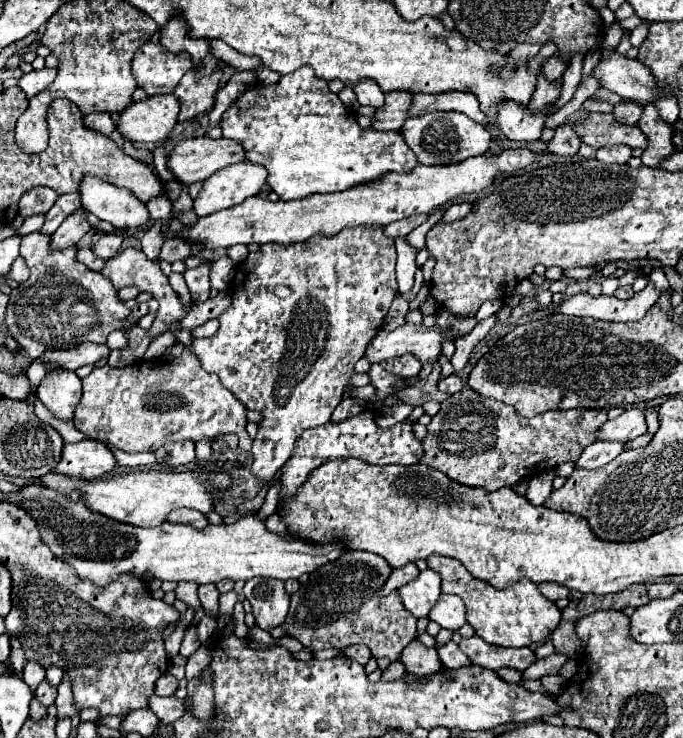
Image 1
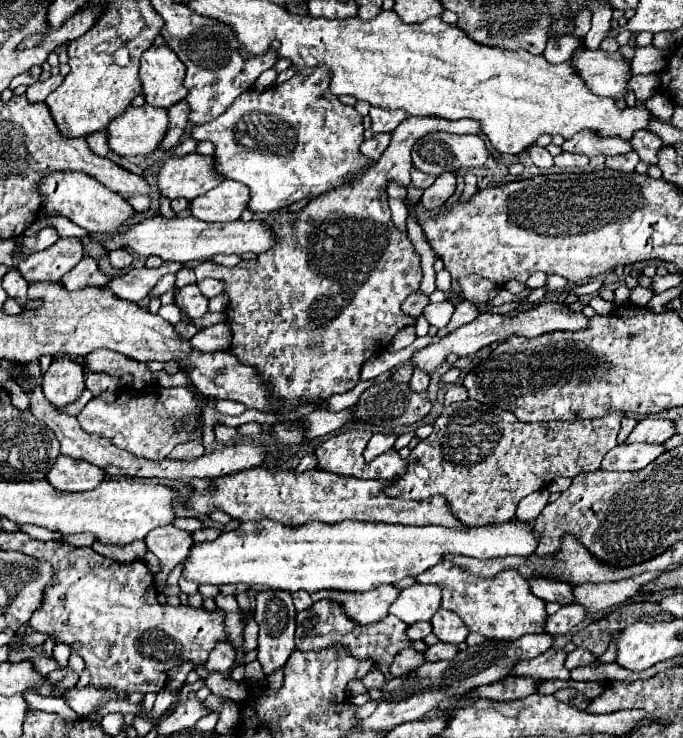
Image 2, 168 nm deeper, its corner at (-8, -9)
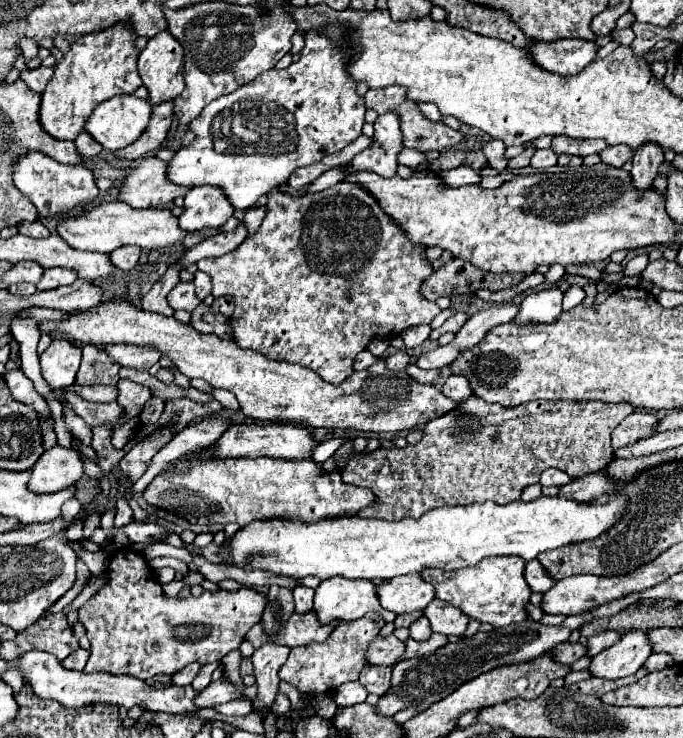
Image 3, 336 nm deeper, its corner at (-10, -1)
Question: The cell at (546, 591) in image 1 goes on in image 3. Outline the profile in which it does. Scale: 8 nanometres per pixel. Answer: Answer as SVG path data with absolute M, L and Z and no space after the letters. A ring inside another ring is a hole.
M532 560L532 562L526 562L526 572L524 572L524 578L530 586L532 592L540 592L544 594L554 582L550 582L550 576L542 570L542 564L538 560Z

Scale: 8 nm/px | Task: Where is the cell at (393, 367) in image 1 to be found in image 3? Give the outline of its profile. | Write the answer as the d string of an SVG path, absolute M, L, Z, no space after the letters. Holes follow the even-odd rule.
M396 352L386 358L386 368L390 370L404 370L406 366L408 366L408 354L404 352Z

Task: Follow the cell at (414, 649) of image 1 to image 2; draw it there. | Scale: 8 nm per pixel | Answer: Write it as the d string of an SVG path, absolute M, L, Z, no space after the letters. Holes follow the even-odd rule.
M408 648L408 650L402 650L394 658L394 662L390 666L390 672L392 672L392 676L404 676L404 674L410 674L410 672L418 670L424 662L426 662L426 658L424 658L422 652L416 652L414 648Z

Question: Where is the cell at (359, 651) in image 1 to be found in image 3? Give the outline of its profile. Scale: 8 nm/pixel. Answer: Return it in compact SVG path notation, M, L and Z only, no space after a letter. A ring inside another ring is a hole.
M368 664L360 674L360 684L376 696L384 696L390 688L390 678L392 678L390 666L370 666Z

